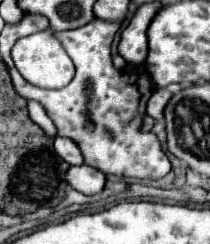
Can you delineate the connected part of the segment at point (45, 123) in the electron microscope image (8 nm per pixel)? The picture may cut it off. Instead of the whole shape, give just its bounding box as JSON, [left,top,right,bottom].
[28,100,58,138]

